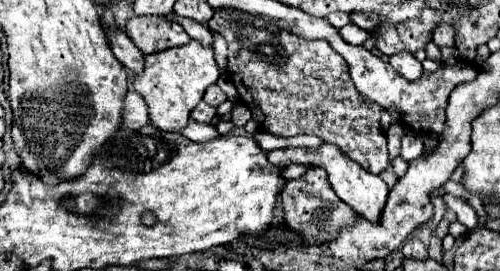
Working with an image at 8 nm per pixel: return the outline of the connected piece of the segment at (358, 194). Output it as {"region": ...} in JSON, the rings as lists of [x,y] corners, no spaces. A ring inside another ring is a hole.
{"region":[[[324,142],[318,148],[284,148],[284,150],[270,150],[268,152],[268,160],[270,164],[274,164],[276,168],[286,168],[290,164],[318,164],[328,172],[328,182],[332,186],[332,190],[336,192],[336,196],[346,202],[354,212],[362,214],[366,220],[370,222],[378,222],[380,214],[382,214],[382,206],[386,204],[386,196],[388,196],[388,186],[386,182],[376,176],[370,174],[368,170],[362,170],[360,164],[356,164],[354,160],[350,160],[344,152],[340,152],[338,146]]]}

